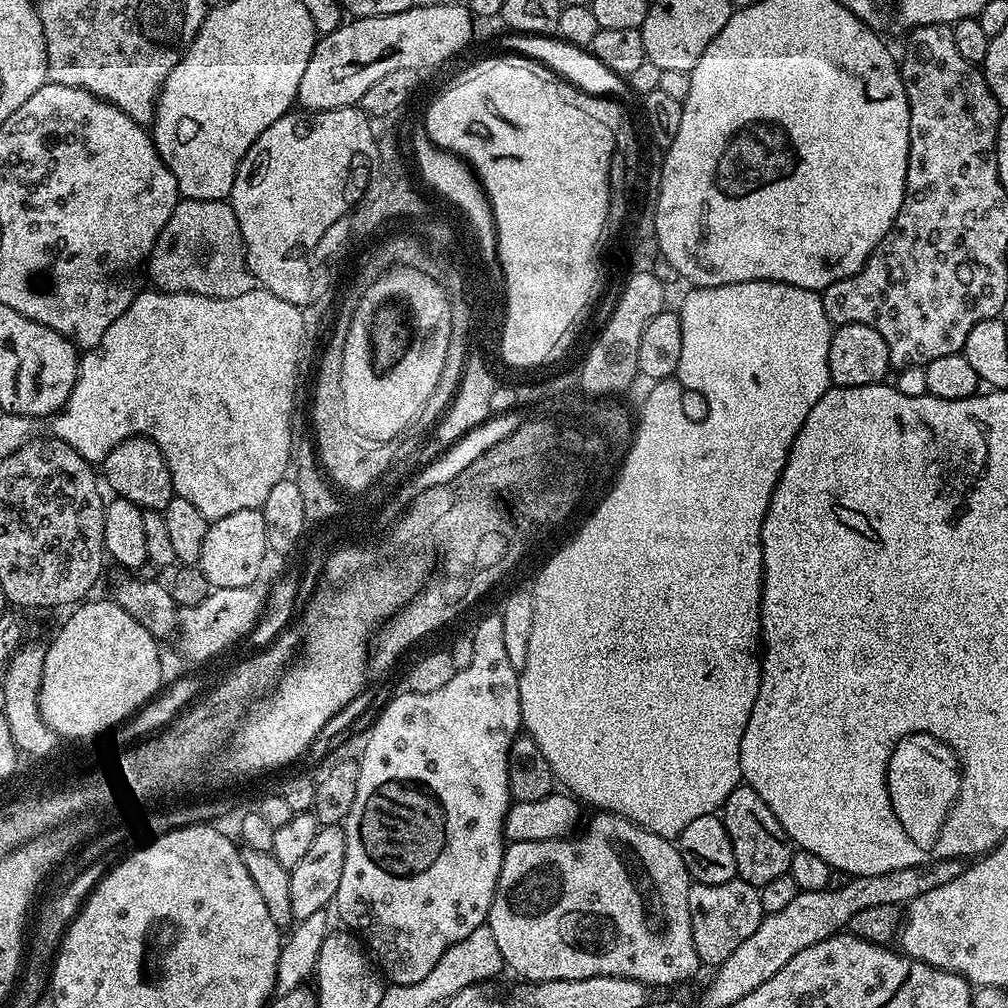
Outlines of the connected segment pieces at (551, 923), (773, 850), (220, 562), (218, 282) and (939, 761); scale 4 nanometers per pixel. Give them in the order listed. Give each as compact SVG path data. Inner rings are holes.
M597 811L592 815L596 816L590 817L589 820L587 817L582 831L571 838L547 840L546 842L509 843L505 847L502 868L498 874L498 886L494 890L494 902L490 902L486 921L486 927L494 934L494 942L498 942L498 950L502 950L505 965L509 969L512 967L520 975L520 978L528 982L573 980L591 976L621 976L637 980L646 986L676 984L679 980L688 979L696 971L701 971L702 965L692 941L690 910L688 909L688 899L694 881L686 870L686 862L682 862L679 847L673 841L662 838L613 812Z
M741 783L726 798L722 809L722 819L726 826L726 834L730 834L730 842L734 846L734 862L736 875L755 888L766 886L773 878L788 875L788 867L792 861L794 845L788 839L786 830L782 830L782 822L774 818L770 806L758 798L758 794L749 784Z
M251 508L226 514L226 518L209 523L198 566L202 574L206 574L206 582L212 588L251 588L264 568L264 559L269 559L269 556L266 518L261 509Z
M181 199L152 247L146 276L161 292L193 292L223 300L242 298L242 294L251 292L254 277L248 269L248 252L244 249L242 230L231 203Z
M915 732L914 734L910 734L909 736L903 736L899 742L894 746L894 750L890 754L890 758L888 759L888 775L886 777L888 782L888 802L891 807L897 810L903 810L903 808L909 808L912 813L909 814L908 820L906 819L906 824L909 829L916 830L916 827L920 824L920 816L916 811L919 808L941 808L941 810L947 810L952 807L953 804L956 803L956 795L960 792L960 762L956 759L955 752L952 751L952 748L946 742L942 742L938 738L934 738L930 734L926 734L925 732Z

